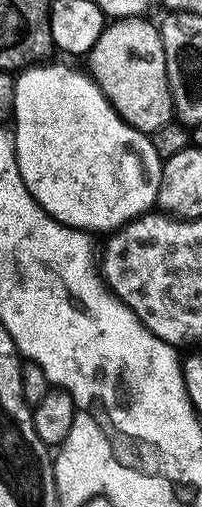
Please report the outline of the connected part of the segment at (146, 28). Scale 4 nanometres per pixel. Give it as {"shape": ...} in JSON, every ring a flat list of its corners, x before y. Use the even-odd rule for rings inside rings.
{"shape":[[142,16,120,18,111,21,102,30,100,40,91,48,88,55,90,67,88,73,100,88,100,92,109,100,112,109,122,117,132,128,150,135,156,128,168,124,172,120,172,107,170,104,170,86,166,83,166,61,164,60,164,44,162,31]]}

